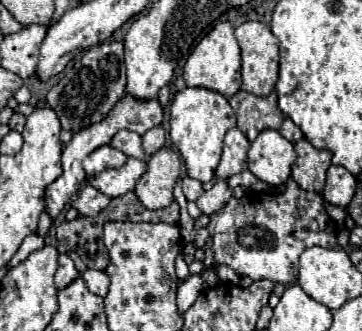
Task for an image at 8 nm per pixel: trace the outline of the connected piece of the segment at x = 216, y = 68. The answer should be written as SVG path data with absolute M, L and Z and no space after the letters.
M219 23L211 33L207 33L201 43L193 49L191 57L183 67L183 79L187 87L203 87L223 97L231 97L241 89L241 57L239 57L239 43L233 37L233 27L229 23Z

